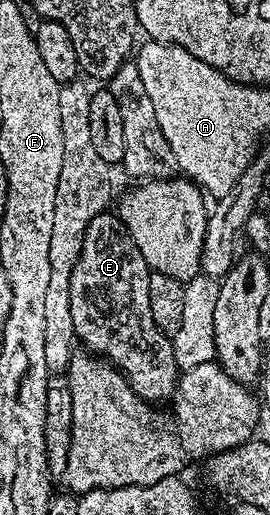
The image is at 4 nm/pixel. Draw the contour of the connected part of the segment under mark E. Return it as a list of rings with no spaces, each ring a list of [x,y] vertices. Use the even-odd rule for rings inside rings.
[[[106,212],[95,216],[91,220],[91,224],[87,224],[87,232],[85,233],[85,239],[83,240],[83,248],[81,249],[81,255],[79,260],[75,264],[75,272],[71,272],[71,316],[73,317],[73,323],[75,324],[75,335],[78,339],[81,338],[86,342],[88,349],[92,351],[94,355],[104,356],[108,361],[112,362],[131,385],[133,385],[133,391],[144,398],[146,402],[150,404],[156,404],[164,400],[172,399],[173,391],[177,389],[177,379],[179,377],[179,371],[177,368],[177,361],[175,360],[175,352],[173,351],[173,343],[171,338],[164,335],[163,332],[155,326],[155,322],[151,318],[151,308],[148,307],[148,278],[151,271],[149,265],[143,260],[143,256],[139,252],[139,248],[131,239],[129,239],[129,233],[125,231],[125,225],[120,220],[120,217],[116,213]]]

